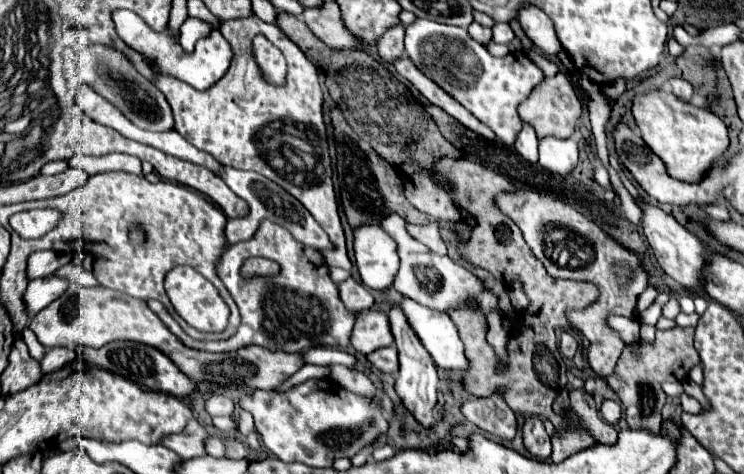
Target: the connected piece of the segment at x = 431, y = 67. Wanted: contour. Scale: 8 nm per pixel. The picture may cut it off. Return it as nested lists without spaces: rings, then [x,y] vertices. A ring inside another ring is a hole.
[[[415,20],[405,28],[405,52],[415,66],[465,106],[477,120],[487,124],[493,134],[505,144],[515,142],[521,120],[517,106],[531,94],[535,84],[541,84],[545,74],[523,52],[509,52],[505,58],[491,56],[485,46],[475,42],[465,28],[439,24],[433,20]]]

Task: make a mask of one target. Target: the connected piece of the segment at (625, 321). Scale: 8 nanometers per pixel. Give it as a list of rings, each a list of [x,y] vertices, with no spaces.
[[[611,316],[611,318],[607,318],[607,322],[613,330],[619,332],[623,342],[629,344],[629,342],[639,338],[639,320],[637,318],[629,320],[629,318],[623,318],[623,316]]]

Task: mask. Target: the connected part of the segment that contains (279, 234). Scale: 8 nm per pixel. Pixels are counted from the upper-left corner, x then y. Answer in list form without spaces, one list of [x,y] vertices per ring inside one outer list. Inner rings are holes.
[[[263,220],[255,236],[247,242],[239,242],[229,246],[219,262],[219,280],[233,296],[235,304],[241,312],[241,326],[235,336],[229,340],[219,342],[201,342],[193,340],[177,326],[171,314],[165,310],[161,302],[149,300],[149,308],[163,320],[163,324],[189,348],[205,350],[205,352],[231,352],[247,344],[257,344],[269,350],[283,350],[283,352],[303,352],[315,346],[339,346],[345,348],[349,344],[351,328],[359,312],[351,312],[339,298],[337,284],[329,276],[329,266],[325,264],[321,252],[317,248],[305,246],[291,236],[287,228],[277,222]],[[251,256],[263,256],[279,264],[279,274],[273,276],[255,276],[243,280],[241,266]]]

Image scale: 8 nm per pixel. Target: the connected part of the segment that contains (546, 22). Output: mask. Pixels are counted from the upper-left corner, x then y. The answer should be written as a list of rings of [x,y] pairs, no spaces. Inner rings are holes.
[[[525,6],[519,12],[519,24],[535,46],[539,46],[547,56],[557,58],[557,54],[561,52],[561,42],[555,34],[553,22],[547,18],[547,14],[543,14],[535,6]]]

